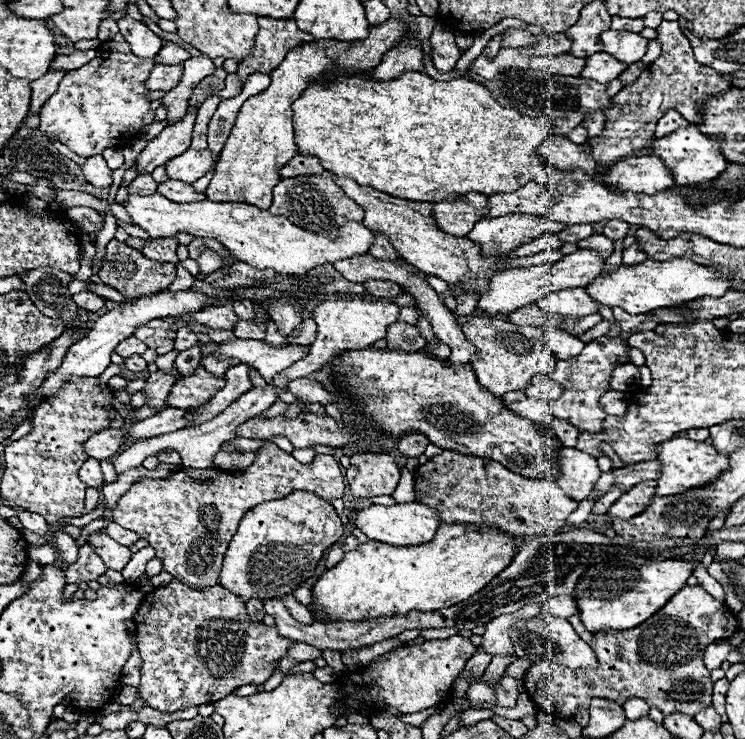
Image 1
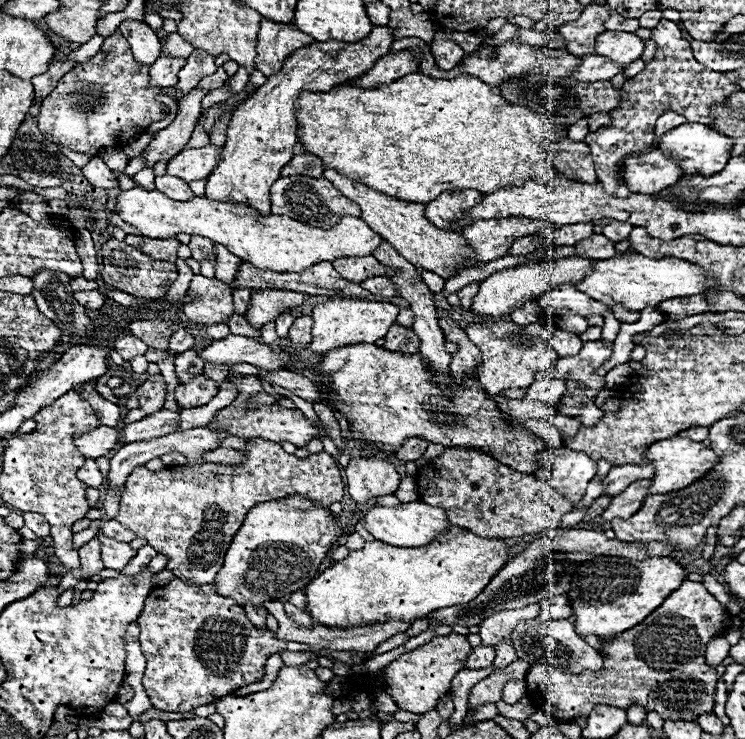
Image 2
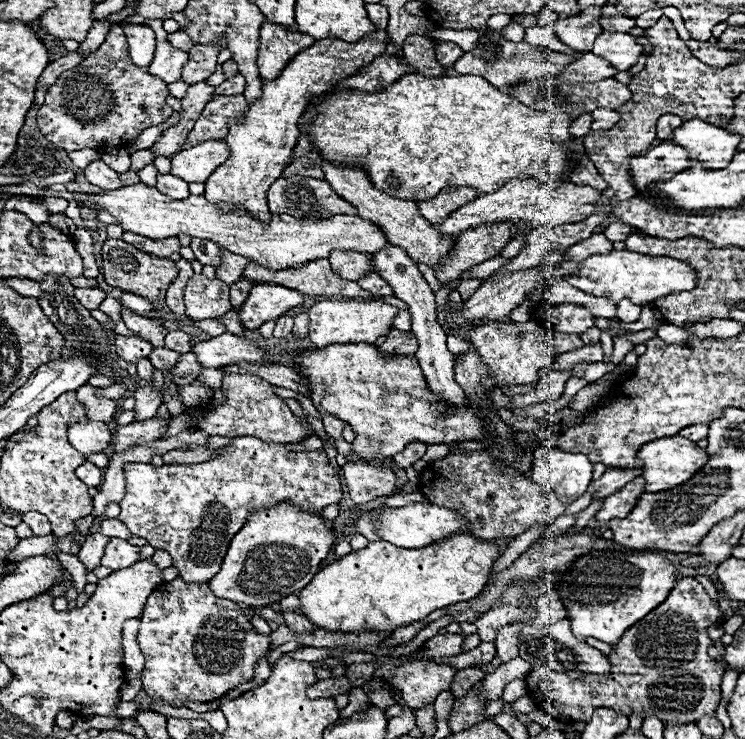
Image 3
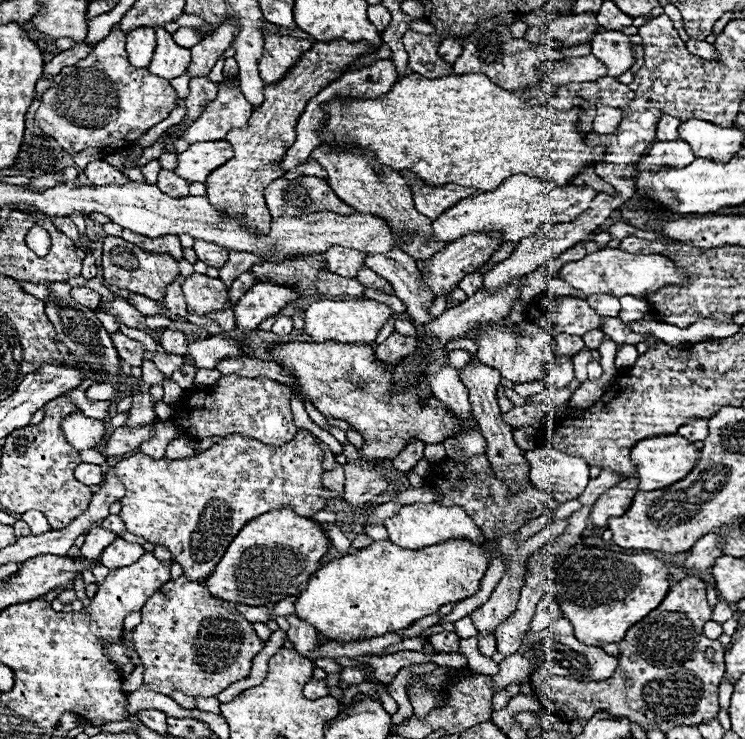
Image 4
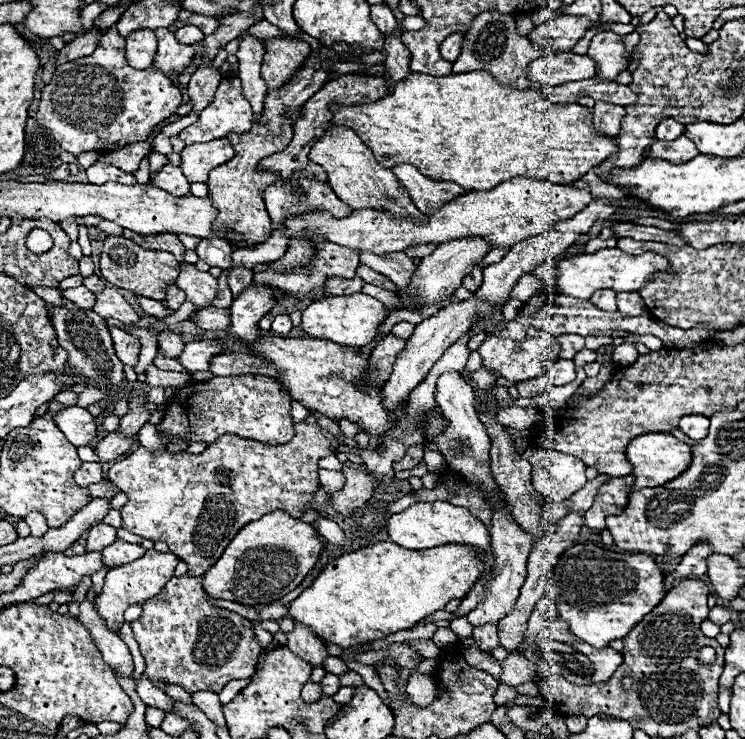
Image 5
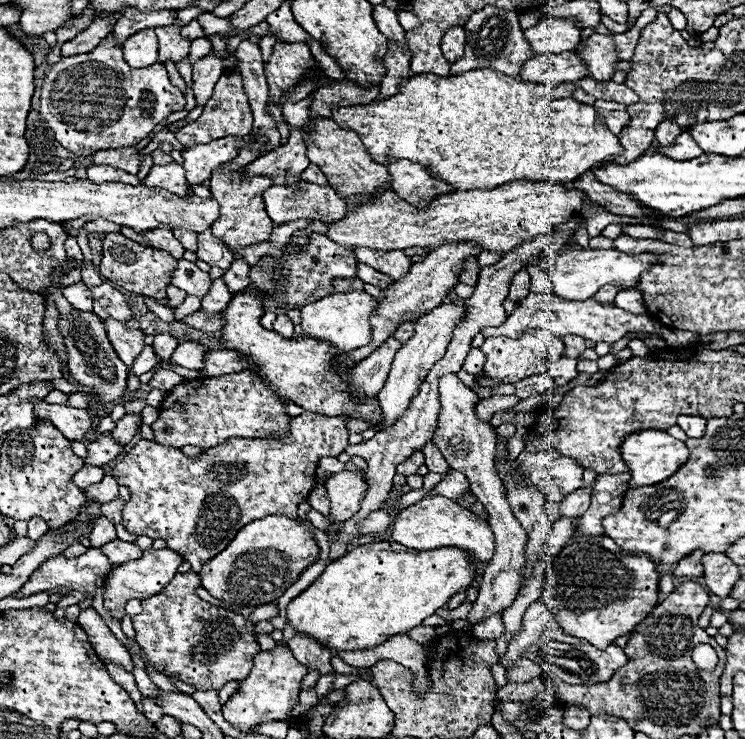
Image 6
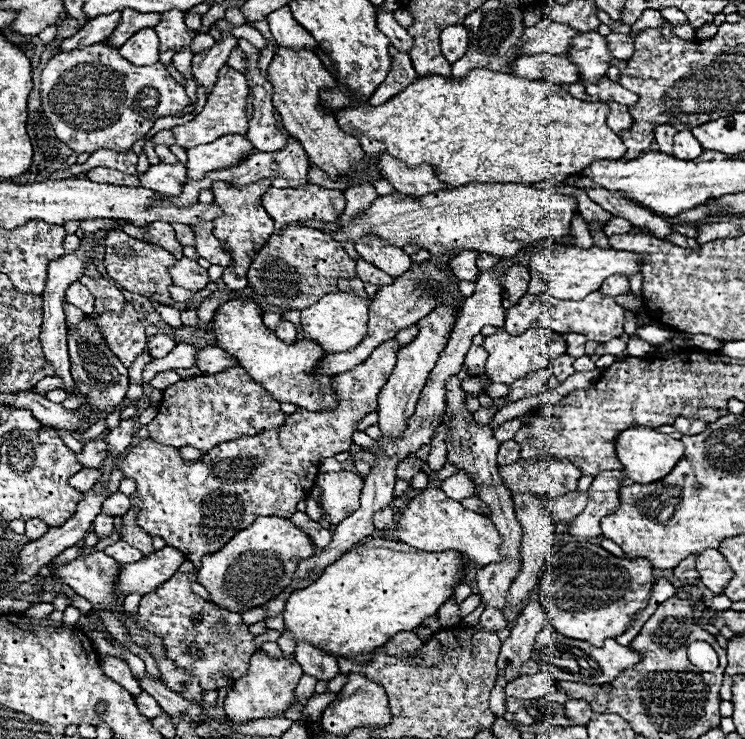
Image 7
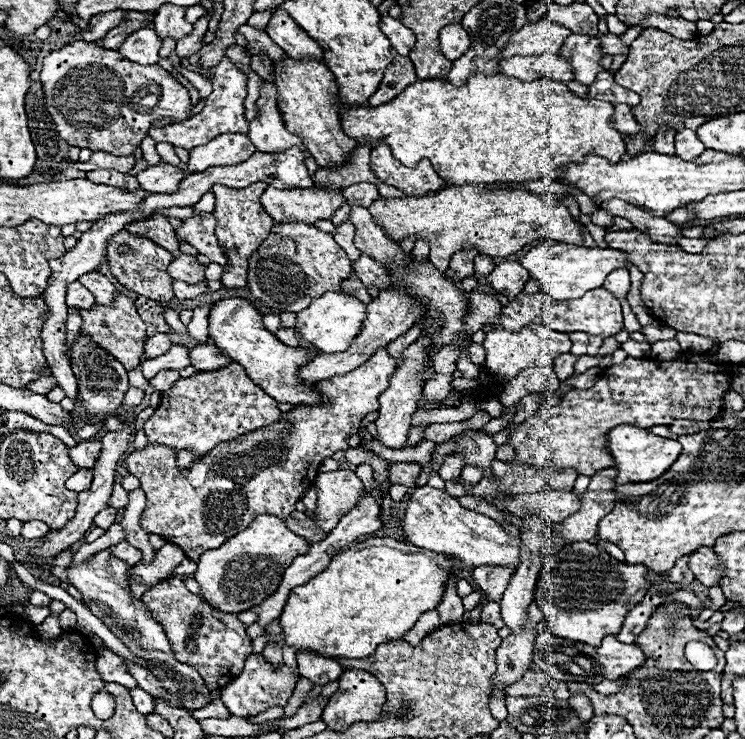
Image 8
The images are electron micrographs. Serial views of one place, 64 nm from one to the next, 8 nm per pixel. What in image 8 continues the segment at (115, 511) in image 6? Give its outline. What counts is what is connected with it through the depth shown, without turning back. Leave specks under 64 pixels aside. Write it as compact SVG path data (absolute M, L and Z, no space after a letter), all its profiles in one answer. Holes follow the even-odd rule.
M114 484L114 492L112 492L112 498L108 500L108 506L116 508L118 512L128 506L128 492L120 484Z

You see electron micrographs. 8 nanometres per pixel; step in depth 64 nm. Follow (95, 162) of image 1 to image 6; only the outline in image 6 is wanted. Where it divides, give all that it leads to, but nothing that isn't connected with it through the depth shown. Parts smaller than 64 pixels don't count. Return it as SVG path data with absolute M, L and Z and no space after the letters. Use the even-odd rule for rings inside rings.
M92 164L88 168L88 180L90 182L130 182L130 184L140 184L140 180L134 174L128 174L120 168L114 166L104 166L104 164Z

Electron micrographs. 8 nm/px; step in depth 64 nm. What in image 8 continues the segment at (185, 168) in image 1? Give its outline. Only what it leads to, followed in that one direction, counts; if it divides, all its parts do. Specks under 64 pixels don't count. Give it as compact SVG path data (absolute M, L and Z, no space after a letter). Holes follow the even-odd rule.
M220 134L208 144L190 150L188 174L196 174L212 166L234 166L250 158L254 152L256 148L246 138L246 134Z

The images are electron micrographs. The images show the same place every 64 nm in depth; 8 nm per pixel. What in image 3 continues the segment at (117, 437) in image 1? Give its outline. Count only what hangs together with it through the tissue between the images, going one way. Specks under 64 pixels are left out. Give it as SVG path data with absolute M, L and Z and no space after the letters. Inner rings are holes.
M104 422L72 424L68 428L68 440L78 452L88 456L94 452L104 452L112 442L112 432Z

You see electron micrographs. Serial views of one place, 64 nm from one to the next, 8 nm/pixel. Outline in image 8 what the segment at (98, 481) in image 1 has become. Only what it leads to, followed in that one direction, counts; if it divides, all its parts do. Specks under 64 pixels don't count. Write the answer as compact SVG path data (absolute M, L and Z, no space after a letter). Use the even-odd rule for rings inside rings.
M78 470L76 474L72 474L72 476L66 480L66 486L68 486L68 490L84 492L84 490L90 488L92 478L94 478L94 472L92 472L92 470Z

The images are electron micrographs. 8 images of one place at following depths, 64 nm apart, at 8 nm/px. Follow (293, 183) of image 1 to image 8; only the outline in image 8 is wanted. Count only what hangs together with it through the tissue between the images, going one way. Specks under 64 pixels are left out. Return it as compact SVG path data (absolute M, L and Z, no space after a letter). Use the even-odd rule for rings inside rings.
M268 188L260 196L262 206L274 218L274 222L306 222L330 220L332 214L346 202L340 190L322 188L294 188L278 190Z

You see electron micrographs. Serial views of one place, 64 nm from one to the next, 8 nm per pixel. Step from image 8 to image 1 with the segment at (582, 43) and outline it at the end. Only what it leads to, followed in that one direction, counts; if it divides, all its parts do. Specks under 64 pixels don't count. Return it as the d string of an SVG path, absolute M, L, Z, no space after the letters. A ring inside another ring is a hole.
M606 30L600 36L604 44L604 52L612 54L616 60L624 64L634 64L640 62L642 56L648 50L648 40L642 38L636 32L626 32L626 30Z

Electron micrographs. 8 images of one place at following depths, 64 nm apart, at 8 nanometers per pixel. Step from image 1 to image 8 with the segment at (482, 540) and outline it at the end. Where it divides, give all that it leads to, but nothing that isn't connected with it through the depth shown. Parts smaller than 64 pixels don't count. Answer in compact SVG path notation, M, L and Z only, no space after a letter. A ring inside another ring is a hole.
M370 538L332 558L328 568L308 584L292 590L280 626L284 642L296 650L312 650L328 658L368 658L380 644L400 638L414 628L424 612L434 610L444 596L446 582L454 574L452 556L434 554L394 538Z

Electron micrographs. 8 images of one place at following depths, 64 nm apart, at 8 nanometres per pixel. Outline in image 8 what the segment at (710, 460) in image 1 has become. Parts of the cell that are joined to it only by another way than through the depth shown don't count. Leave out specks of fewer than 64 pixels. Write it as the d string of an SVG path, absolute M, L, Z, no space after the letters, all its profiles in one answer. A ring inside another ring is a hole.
M616 426L608 434L608 442L610 442L608 448L610 448L610 452L616 460L616 468L618 468L616 484L652 482L652 480L660 478L676 462L676 458L682 452L682 444L678 440L656 436L650 430L638 428L638 426Z

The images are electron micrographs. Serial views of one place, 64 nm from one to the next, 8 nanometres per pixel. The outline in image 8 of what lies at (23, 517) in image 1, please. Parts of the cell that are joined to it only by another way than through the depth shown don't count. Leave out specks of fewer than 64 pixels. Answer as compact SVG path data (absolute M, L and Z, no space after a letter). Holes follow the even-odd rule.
M26 522L26 524L24 524L24 530L22 530L22 536L24 536L26 540L40 540L40 538L44 538L48 532L50 532L50 528L48 528L44 522Z

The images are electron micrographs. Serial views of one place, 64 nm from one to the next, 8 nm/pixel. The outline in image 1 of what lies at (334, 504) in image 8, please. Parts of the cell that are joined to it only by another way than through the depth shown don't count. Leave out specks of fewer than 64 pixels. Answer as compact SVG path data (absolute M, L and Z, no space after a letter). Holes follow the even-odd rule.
M354 454L346 470L350 490L358 498L392 494L400 480L400 470L390 454Z

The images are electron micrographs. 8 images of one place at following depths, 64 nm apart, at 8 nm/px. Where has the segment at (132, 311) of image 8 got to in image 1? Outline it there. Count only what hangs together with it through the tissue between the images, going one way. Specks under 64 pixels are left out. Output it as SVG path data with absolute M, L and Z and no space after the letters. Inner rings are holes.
M126 338L126 340L122 340L118 346L116 346L116 354L120 354L122 358L128 358L128 356L132 356L132 354L142 354L146 350L146 346L144 346L144 342L140 342L138 338Z

